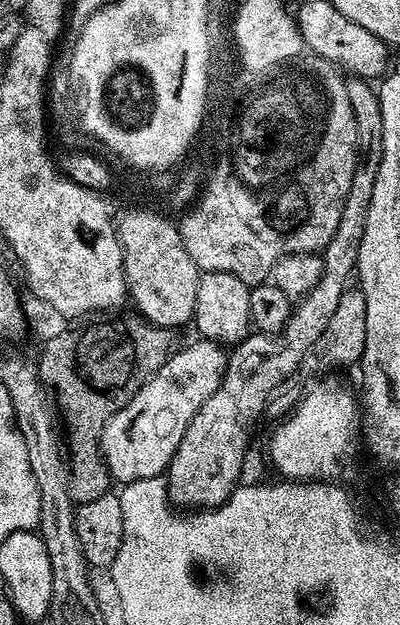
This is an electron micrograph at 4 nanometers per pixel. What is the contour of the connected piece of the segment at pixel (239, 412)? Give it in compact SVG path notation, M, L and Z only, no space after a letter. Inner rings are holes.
M358 77L347 79L349 101L353 105L353 121L357 121L357 158L353 169L353 182L349 184L349 197L345 197L345 209L341 209L341 222L337 225L337 233L333 233L333 241L324 247L323 272L313 285L309 295L303 296L294 304L293 314L286 327L277 335L262 333L248 334L246 339L234 344L227 357L227 368L223 374L221 385L213 397L197 409L193 421L189 421L189 429L185 429L185 437L181 437L181 445L177 445L177 453L171 459L165 472L165 482L169 499L179 509L200 509L220 507L236 487L240 486L239 474L243 471L243 458L247 455L247 442L251 439L251 423L259 419L259 414L267 407L271 394L294 373L303 359L303 354L310 352L315 343L325 333L325 325L329 325L329 317L333 317L344 291L348 290L347 278L352 278L359 262L361 253L361 237L365 233L365 217L369 217L369 201L373 201L373 185L377 182L377 169L381 169L381 101L378 90L368 80Z

